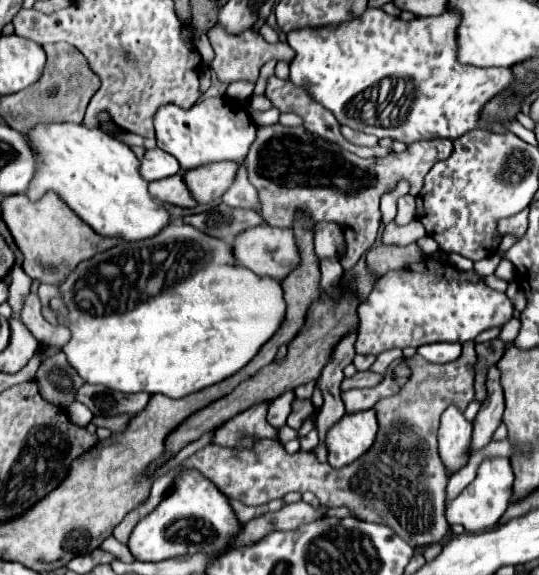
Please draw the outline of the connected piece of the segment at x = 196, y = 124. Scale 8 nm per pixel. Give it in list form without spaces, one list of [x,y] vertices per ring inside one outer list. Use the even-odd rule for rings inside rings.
[[[205,98],[189,110],[177,108],[173,104],[159,108],[155,114],[155,132],[157,146],[175,156],[183,170],[193,170],[223,160],[243,162],[249,146],[255,140],[257,126],[243,106],[227,98]]]

